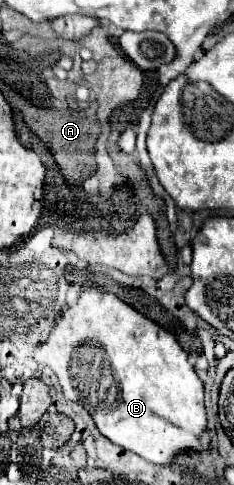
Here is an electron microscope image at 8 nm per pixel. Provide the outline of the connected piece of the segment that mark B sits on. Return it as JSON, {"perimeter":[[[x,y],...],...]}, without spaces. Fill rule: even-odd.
{"perimeter":[[[93,287],[81,289],[77,301],[63,309],[61,319],[57,319],[57,327],[53,327],[53,335],[41,343],[41,363],[53,369],[63,393],[69,395],[69,399],[81,403],[91,413],[101,435],[105,435],[115,445],[131,449],[143,459],[159,465],[173,463],[173,457],[185,449],[201,449],[199,435],[205,431],[207,423],[203,383],[195,367],[189,363],[187,351],[177,343],[173,333],[141,315],[131,305],[123,303],[117,295]],[[81,343],[85,343],[85,347],[101,347],[105,353],[91,353],[91,369],[79,369],[77,383],[77,375],[73,375],[77,359],[73,359],[73,351],[77,351]]]}

